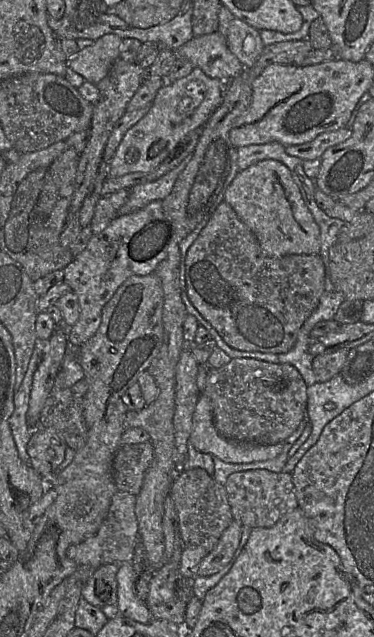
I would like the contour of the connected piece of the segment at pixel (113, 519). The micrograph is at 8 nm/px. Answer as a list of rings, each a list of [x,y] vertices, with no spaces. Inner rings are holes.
[[[117,491],[112,497],[108,514],[99,530],[92,537],[67,548],[66,555],[80,567],[93,570],[106,564],[121,564],[132,561],[139,542],[138,521],[136,518],[136,496],[124,491]]]

